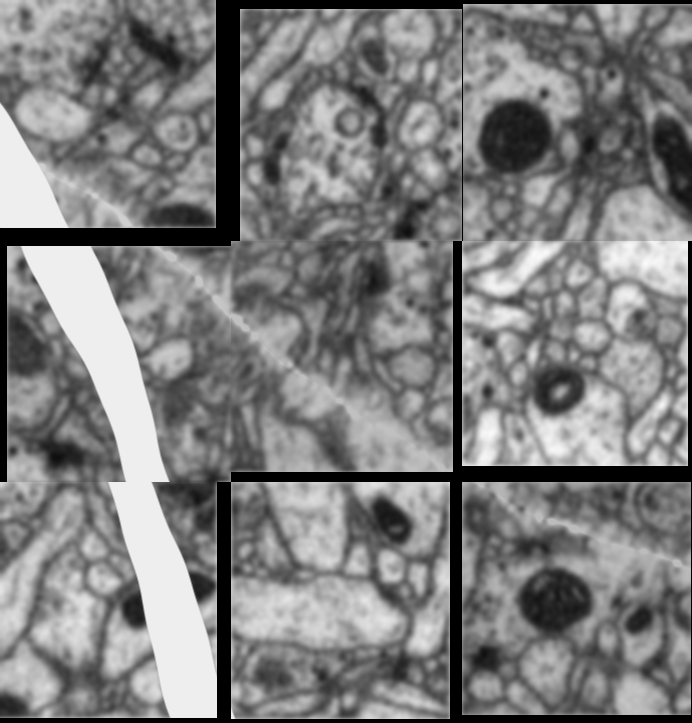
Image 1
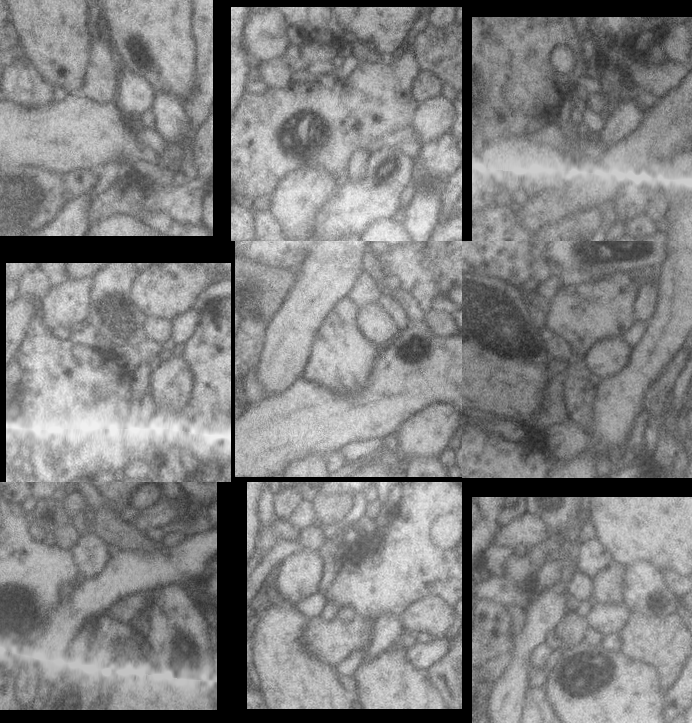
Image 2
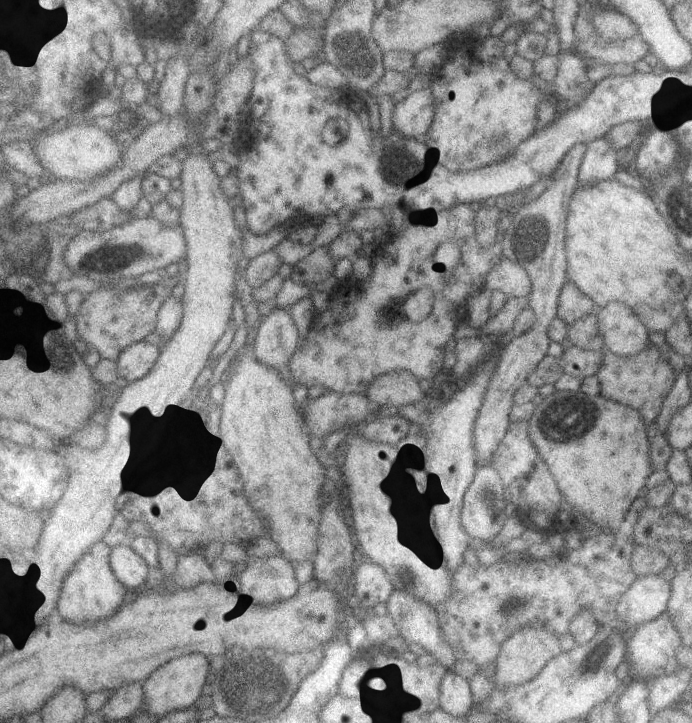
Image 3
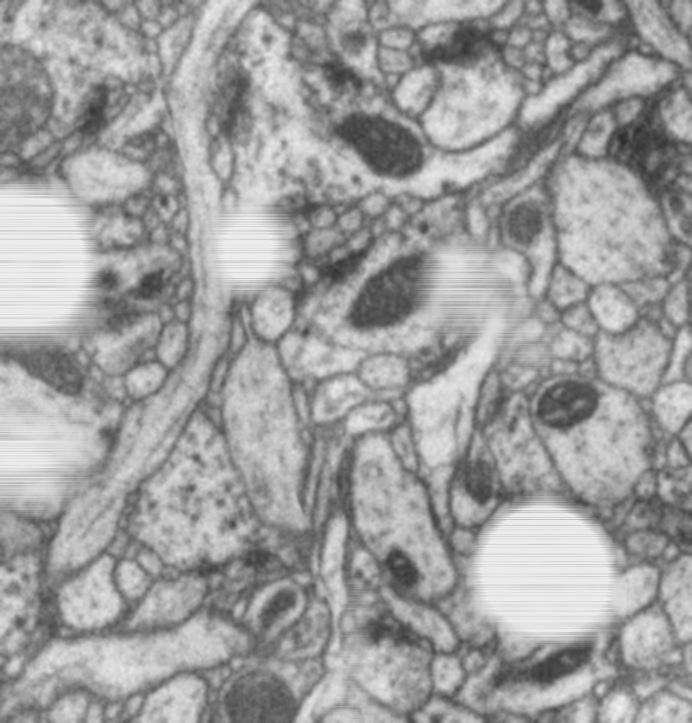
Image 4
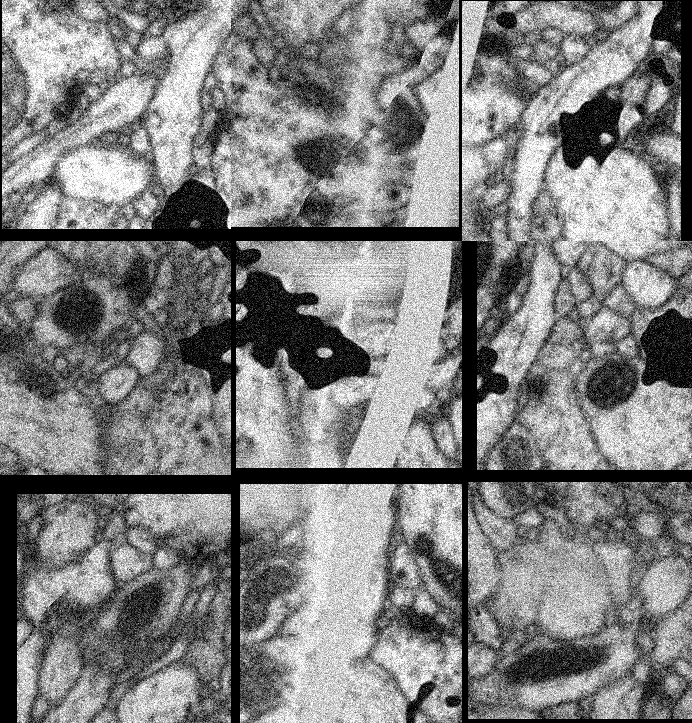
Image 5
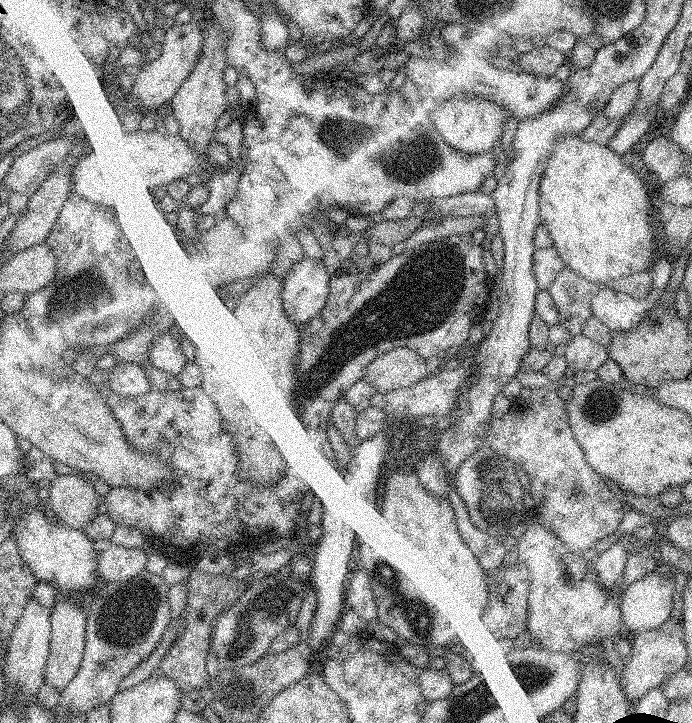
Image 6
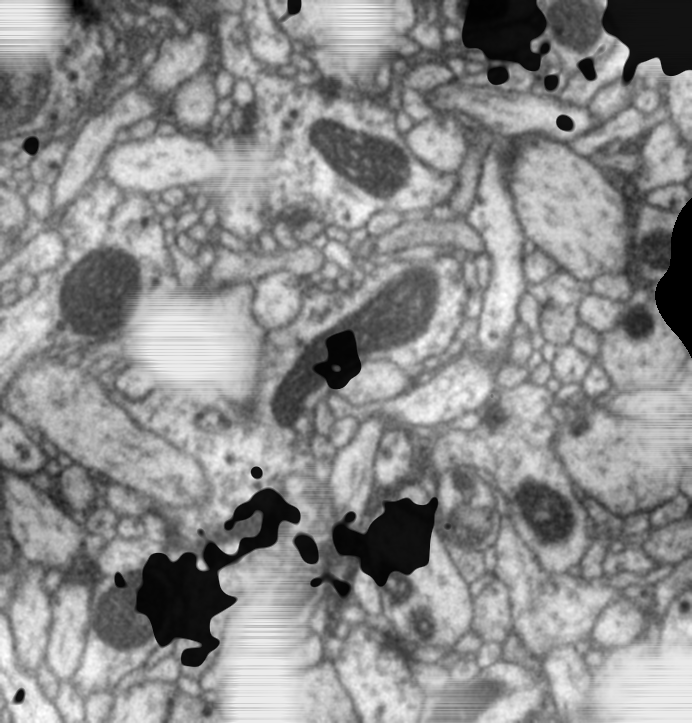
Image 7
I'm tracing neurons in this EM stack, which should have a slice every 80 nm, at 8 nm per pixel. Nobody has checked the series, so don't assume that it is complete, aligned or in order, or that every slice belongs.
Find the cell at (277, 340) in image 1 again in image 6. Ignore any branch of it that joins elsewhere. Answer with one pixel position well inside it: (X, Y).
(306, 293)

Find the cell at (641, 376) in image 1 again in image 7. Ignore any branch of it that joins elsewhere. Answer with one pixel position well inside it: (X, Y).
(645, 349)

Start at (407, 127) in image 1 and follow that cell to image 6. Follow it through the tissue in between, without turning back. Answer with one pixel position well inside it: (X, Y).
(524, 96)

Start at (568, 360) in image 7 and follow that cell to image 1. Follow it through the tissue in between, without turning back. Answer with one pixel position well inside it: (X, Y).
(590, 338)

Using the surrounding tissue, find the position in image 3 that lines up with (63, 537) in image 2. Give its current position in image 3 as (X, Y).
(549, 69)

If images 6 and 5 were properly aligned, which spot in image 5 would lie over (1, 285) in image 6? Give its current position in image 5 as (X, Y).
(2, 289)

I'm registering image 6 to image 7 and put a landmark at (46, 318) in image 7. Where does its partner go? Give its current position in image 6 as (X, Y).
(28, 334)

